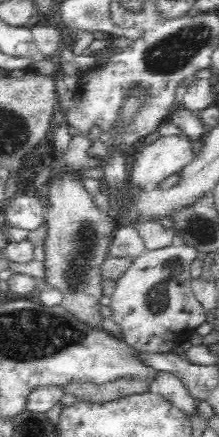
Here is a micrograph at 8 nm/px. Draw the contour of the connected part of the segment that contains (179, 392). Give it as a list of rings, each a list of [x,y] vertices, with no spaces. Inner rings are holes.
[[[160,371],[156,380],[150,385],[150,391],[161,394],[167,401],[183,411],[189,419],[199,412],[198,402],[183,387],[181,380],[175,374]]]

